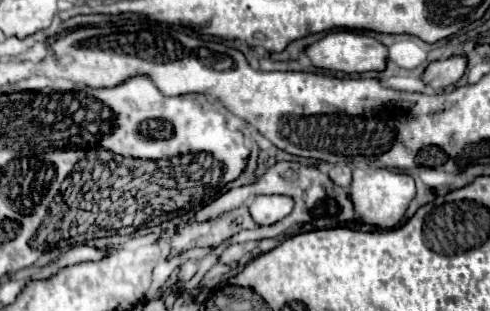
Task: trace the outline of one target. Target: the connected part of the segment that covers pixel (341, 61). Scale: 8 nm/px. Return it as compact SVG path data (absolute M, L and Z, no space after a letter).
M333 31L333 33L327 33L323 39L315 41L313 45L309 45L305 49L305 55L309 57L311 65L317 69L337 71L337 73L345 73L345 75L357 75L357 73L365 73L365 71L385 69L387 49L373 37L361 35L355 31Z

